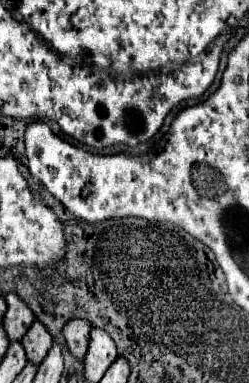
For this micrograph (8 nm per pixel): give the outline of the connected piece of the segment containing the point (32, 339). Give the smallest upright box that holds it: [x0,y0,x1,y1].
[22,320,52,364]

